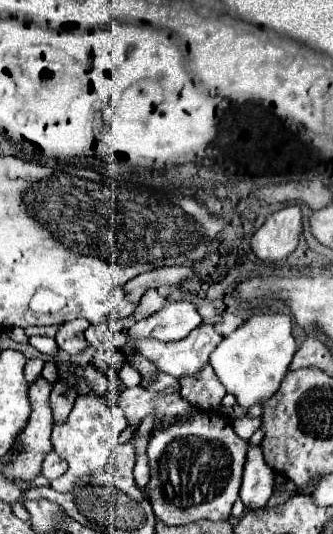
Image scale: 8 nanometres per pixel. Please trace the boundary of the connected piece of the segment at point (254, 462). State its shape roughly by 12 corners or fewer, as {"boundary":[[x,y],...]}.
{"boundary":[[250,444],[240,500],[248,510],[274,492],[274,470]]}

